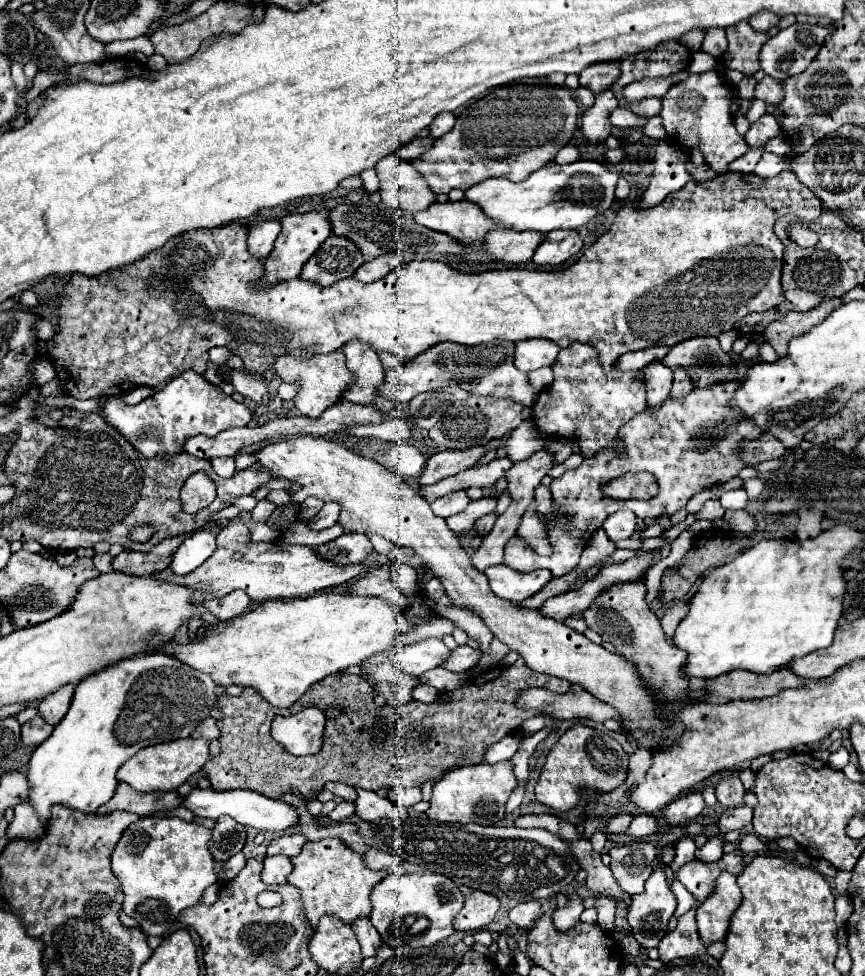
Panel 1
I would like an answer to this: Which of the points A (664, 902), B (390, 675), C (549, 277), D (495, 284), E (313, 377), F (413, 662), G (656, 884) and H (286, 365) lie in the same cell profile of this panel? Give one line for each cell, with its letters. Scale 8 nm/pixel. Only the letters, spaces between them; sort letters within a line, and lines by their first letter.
A G
B
C D
E H
F

